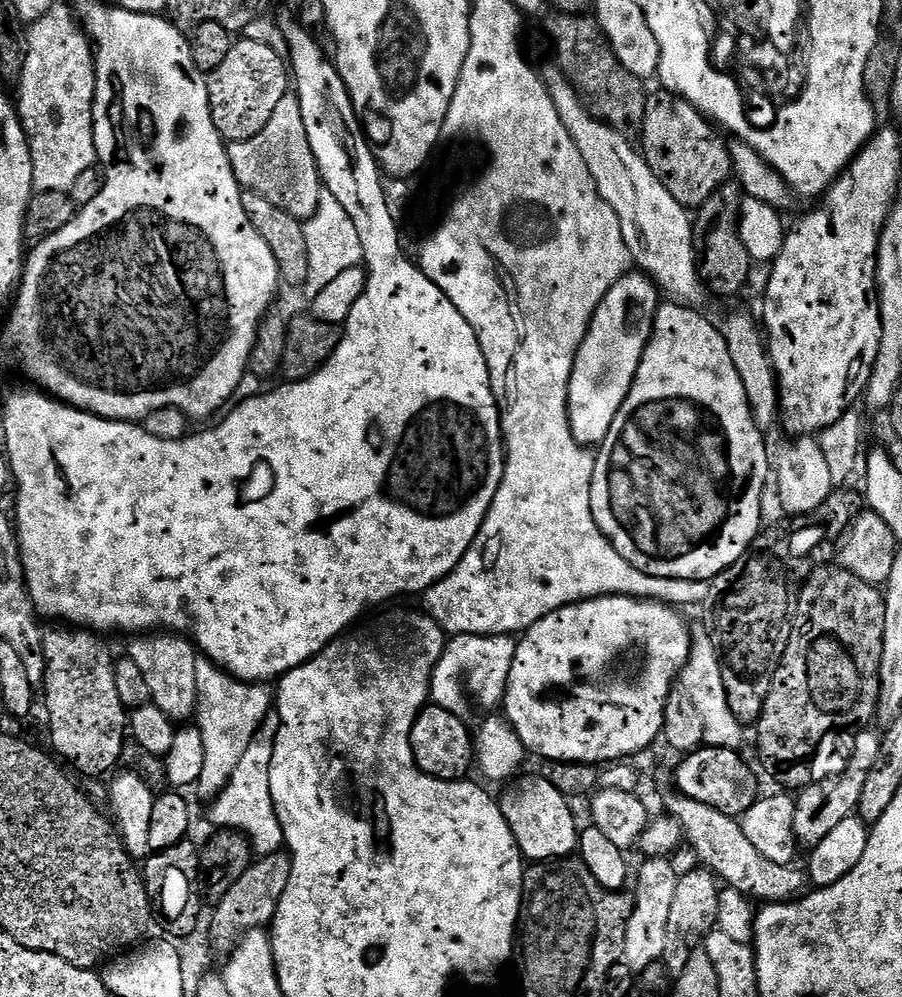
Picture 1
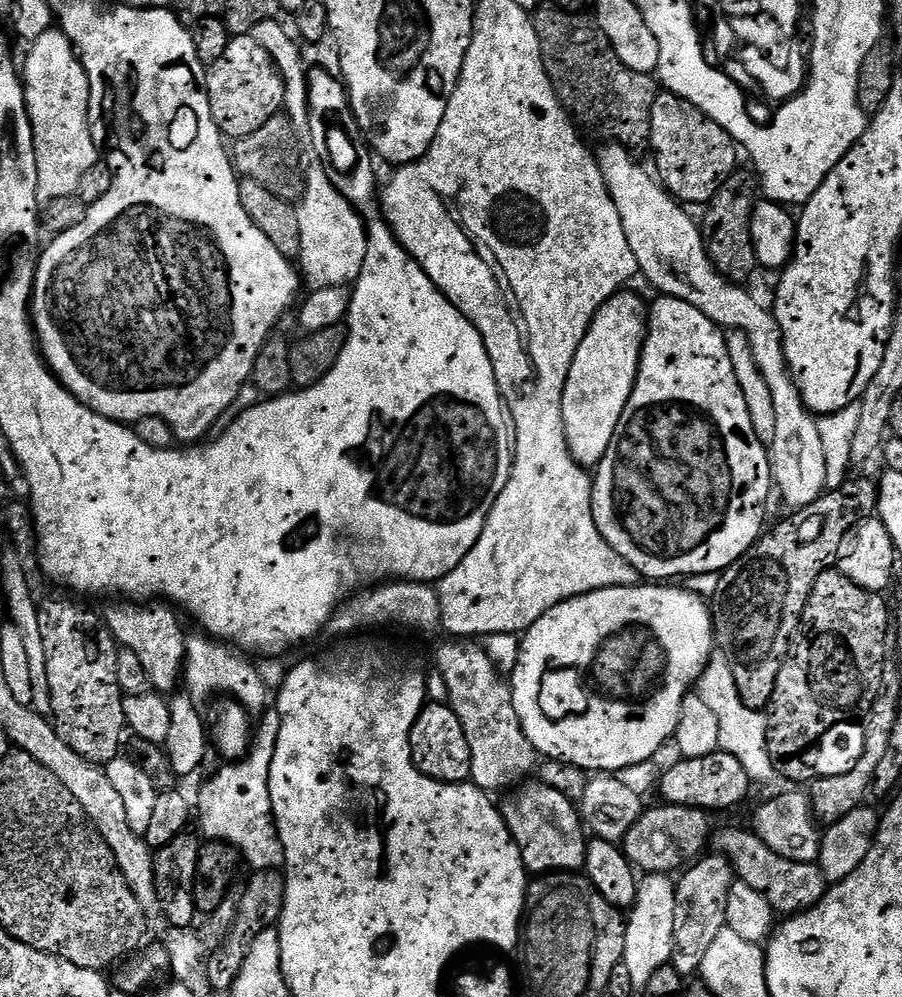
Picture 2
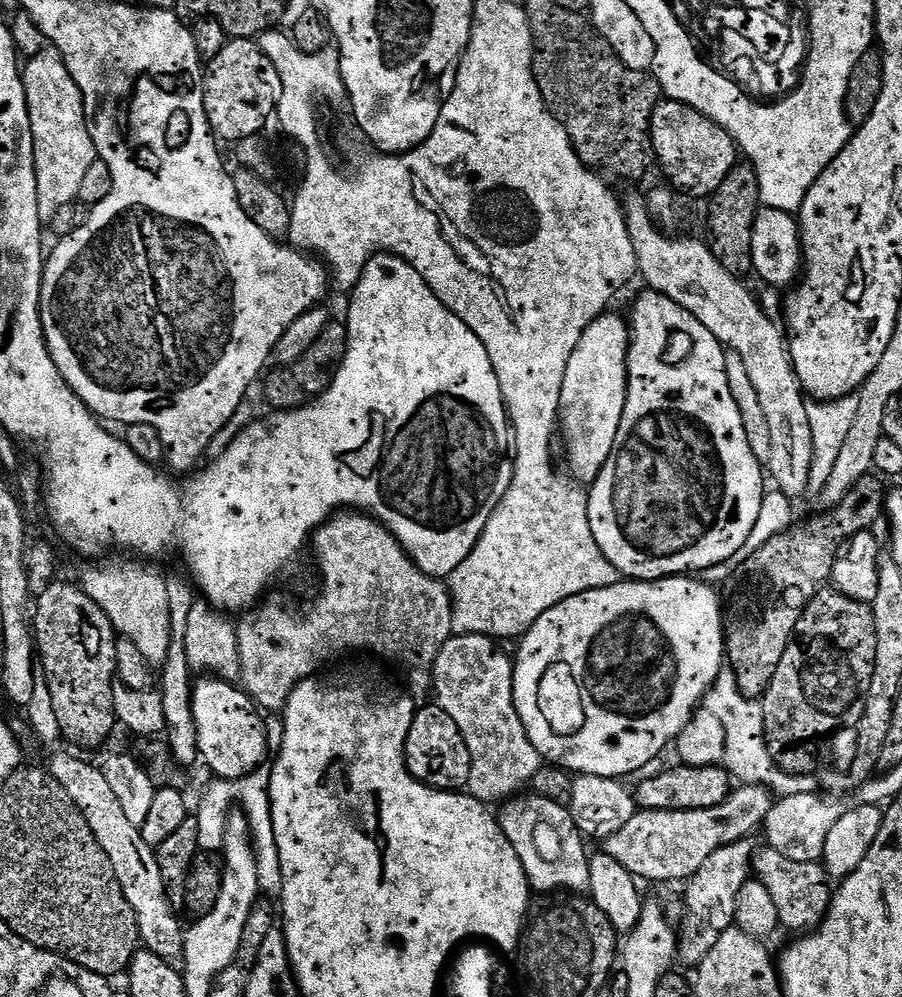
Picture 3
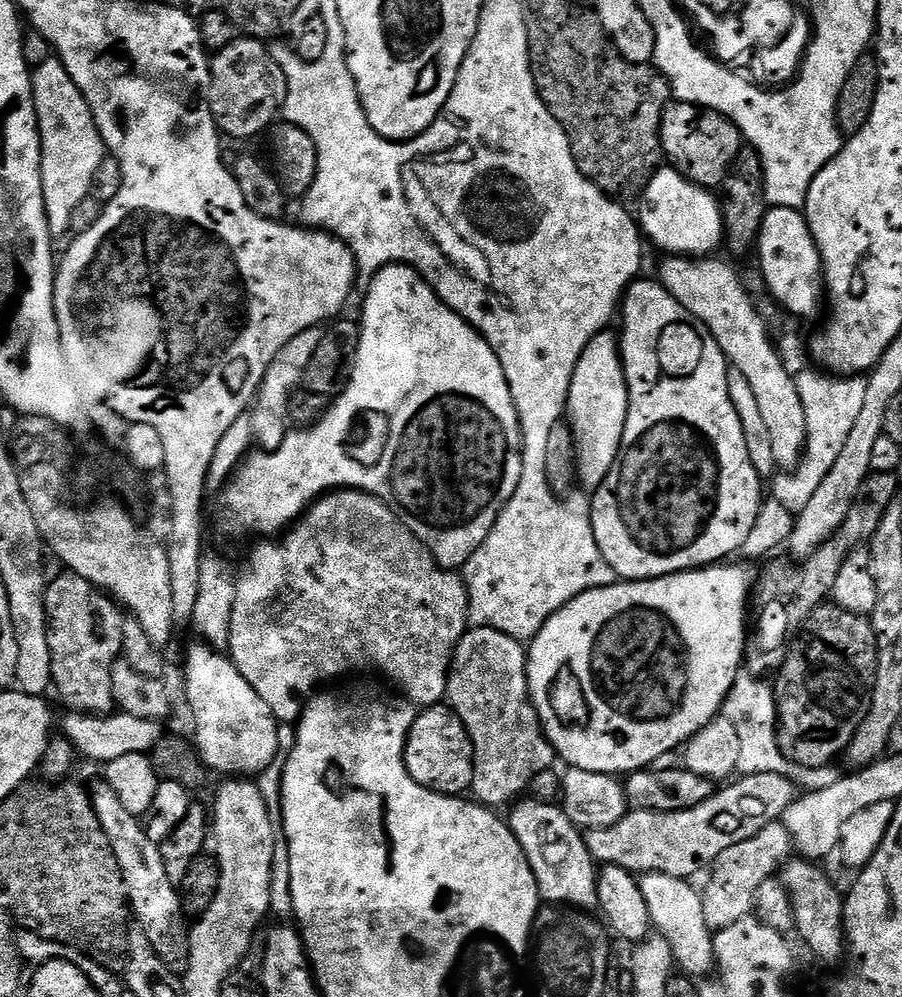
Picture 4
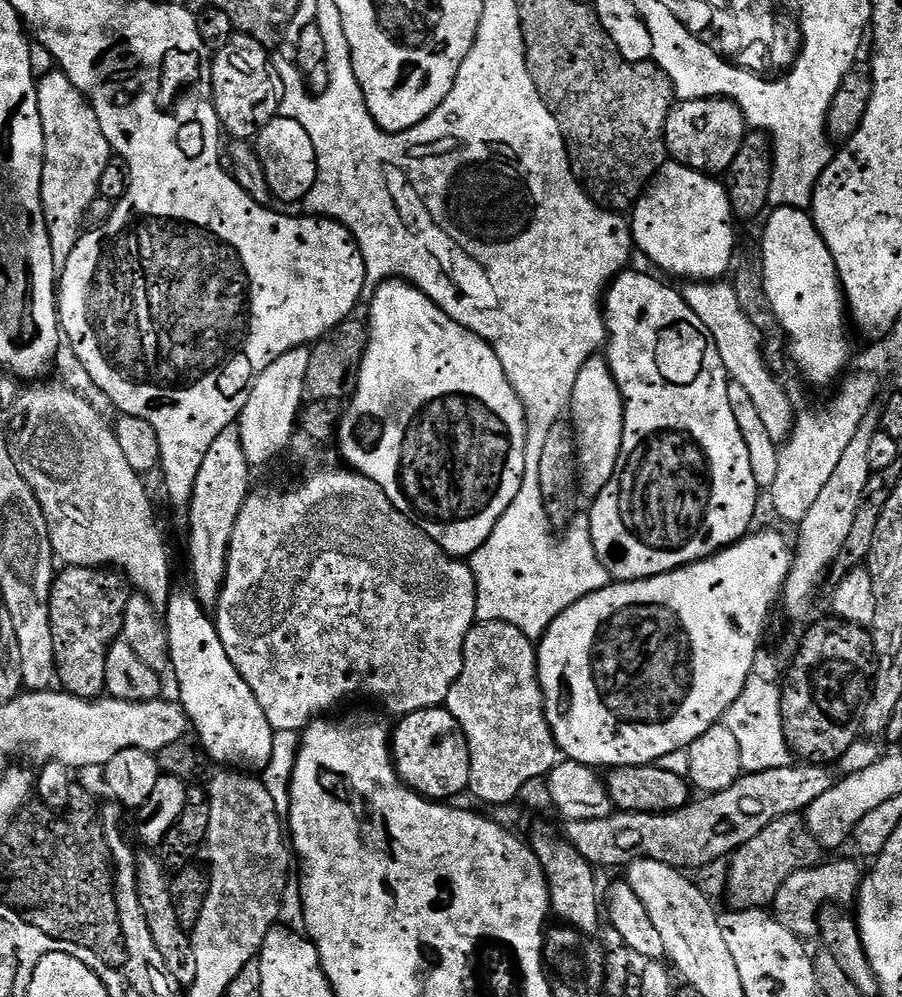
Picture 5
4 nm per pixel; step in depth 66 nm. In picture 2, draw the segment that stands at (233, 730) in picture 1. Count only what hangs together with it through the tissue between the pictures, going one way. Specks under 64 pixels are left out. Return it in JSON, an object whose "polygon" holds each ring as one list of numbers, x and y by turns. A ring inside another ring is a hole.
{"polygon":[[207,634,199,635,189,635,184,642,182,684,188,687,186,695,198,706,207,705,213,698,227,698,237,700,249,714,263,713,270,704,270,689,260,677,257,665,252,665,248,661,251,659,245,658,237,649]]}

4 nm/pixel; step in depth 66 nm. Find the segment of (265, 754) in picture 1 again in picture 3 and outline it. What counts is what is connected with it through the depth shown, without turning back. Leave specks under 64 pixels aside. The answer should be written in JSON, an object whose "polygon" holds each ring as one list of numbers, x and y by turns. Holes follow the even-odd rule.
{"polygon":[[257,770,251,776,242,777,241,780,213,779,211,781,213,784,205,790,204,797,200,800,200,809,195,809,194,815,198,822,198,842,201,849,206,852,220,852,228,832,228,817,237,807,236,800,240,800,239,807,248,818,248,828,258,862,261,893,279,898,282,894,282,866,274,838,272,802,268,798,269,777,262,773,263,771]]}

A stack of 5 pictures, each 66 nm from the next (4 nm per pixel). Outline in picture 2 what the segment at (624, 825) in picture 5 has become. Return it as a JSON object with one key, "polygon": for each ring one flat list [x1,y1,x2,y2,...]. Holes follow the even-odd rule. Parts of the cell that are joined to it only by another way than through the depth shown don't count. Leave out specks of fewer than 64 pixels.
{"polygon":[[664,804,660,808,641,811,638,822,624,835,622,851,633,869,641,873,675,873,675,868,683,869,691,865,705,851,704,843,709,843,710,832,704,825,703,811,695,808,680,808,676,804]]}

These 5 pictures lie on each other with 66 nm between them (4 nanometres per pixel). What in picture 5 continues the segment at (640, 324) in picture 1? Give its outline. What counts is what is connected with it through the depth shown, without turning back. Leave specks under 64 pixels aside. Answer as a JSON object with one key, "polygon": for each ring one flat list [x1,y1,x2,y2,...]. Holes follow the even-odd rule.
{"polygon":[[603,355,591,356,578,373,578,382,574,382,570,405,570,423,576,431,576,466,580,495,585,501,591,502,598,494,602,494,602,490,606,490,606,482,614,478,618,454,622,450,624,429,624,399]]}

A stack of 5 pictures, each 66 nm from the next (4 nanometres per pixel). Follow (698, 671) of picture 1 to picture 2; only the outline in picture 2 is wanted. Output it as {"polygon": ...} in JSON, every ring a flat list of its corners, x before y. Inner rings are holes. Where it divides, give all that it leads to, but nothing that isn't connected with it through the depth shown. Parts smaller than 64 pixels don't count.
{"polygon":[[718,650,713,651,708,659,704,673,694,685,695,695,702,702,706,702,706,710,718,718,719,751,734,754,738,762,742,762,743,769,753,782,777,779,778,773,768,753,768,721,763,711,746,706,738,698,737,687,734,686,734,676,730,674,730,662]]}

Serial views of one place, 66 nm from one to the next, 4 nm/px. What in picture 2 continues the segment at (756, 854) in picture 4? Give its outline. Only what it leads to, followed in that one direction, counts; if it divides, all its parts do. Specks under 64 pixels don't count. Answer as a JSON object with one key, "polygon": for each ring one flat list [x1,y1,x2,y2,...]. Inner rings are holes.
{"polygon":[[704,854,699,857,683,873,684,877,676,880,676,901,674,902,674,950,672,951,671,964,678,974,685,978,695,977,702,966,706,955,718,932,726,926,726,894,730,894,730,886,734,879,732,865,725,856,719,854]]}

